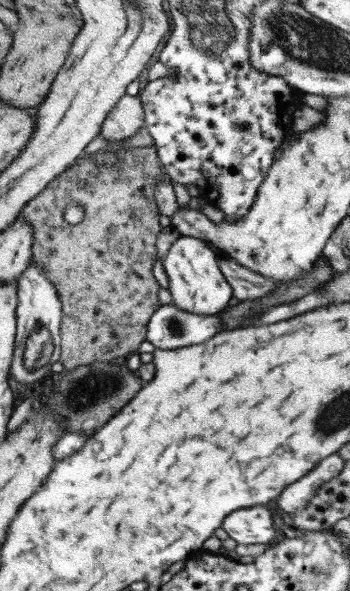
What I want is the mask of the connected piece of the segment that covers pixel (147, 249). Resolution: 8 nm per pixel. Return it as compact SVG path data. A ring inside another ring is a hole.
M106 139L108 143L112 143L114 145L113 148L110 150L104 150L104 152L95 152L94 154L82 154L78 156L78 158L74 161L72 165L70 165L69 169L64 170L58 177L55 177L46 187L38 192L38 195L35 195L32 200L28 200L24 204L24 208L21 210L20 217L32 227L32 244L31 244L31 253L32 253L32 258L30 262L34 262L38 264L40 269L46 273L46 279L54 285L54 289L56 289L57 294L58 294L58 299L60 300L61 303L61 320L59 323L59 358L57 359L58 362L62 364L62 367L64 370L72 370L75 369L76 367L80 367L81 365L88 365L92 360L93 361L108 361L110 359L118 359L118 358L126 358L129 355L134 355L137 351L137 348L139 347L140 343L145 341L145 331L146 331L146 324L148 323L148 320L150 319L150 316L157 310L157 307L159 306L158 303L158 283L156 283L154 277L152 276L152 264L156 260L156 237L158 236L159 231L161 230L160 225L158 225L158 219L159 219L159 213L157 211L157 206L155 199L153 198L153 187L155 186L155 183L164 176L164 170L160 167L159 160L157 159L157 153L155 150L155 147L153 145L148 145L148 146L139 146L136 148L131 148L129 147L128 150L120 149L118 146L118 143L120 143L121 147L124 147L127 143L127 140L120 139L117 141L109 141L109 139ZM67 202L74 202L78 203L82 209L84 209L84 216L82 216L82 222L72 226L68 225L66 221L64 221L64 218L62 218L62 215L64 215L64 209L68 207Z

